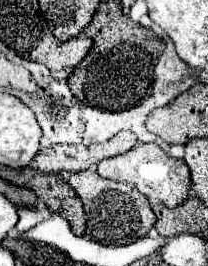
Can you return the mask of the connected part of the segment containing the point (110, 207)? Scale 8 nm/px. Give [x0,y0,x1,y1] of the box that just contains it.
[69,169,155,245]

